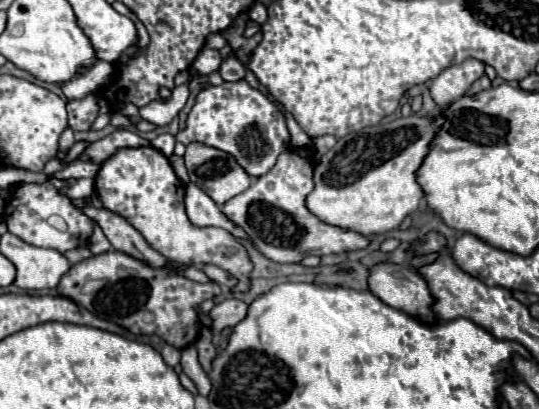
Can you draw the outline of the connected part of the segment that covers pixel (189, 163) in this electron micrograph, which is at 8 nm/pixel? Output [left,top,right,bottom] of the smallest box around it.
[183,141,253,205]

